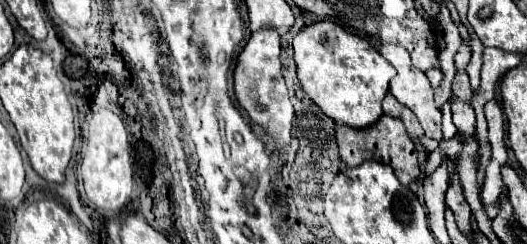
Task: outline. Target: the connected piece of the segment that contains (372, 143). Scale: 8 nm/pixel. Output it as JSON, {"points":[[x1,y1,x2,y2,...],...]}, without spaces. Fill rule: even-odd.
{"points":[[381,115,377,123,365,127,365,129,353,129,349,125,339,125,337,127,337,145,339,145,341,159,349,167,357,167,357,165,361,165,367,159,375,159,379,163,389,165,403,185,409,185,411,181,415,181,419,177,417,149,415,149,415,143,411,141,411,137,407,135,401,119,393,119,389,115]]}

